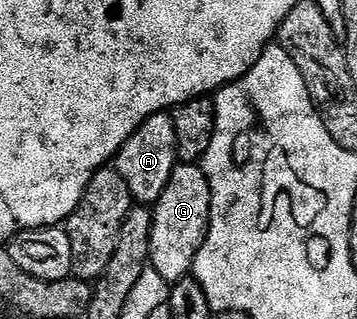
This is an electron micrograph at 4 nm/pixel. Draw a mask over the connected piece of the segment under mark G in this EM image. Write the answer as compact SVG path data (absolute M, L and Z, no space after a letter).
M193 162L178 163L152 215L149 266L167 283L177 283L192 271L194 256L209 228L210 186L200 166Z

